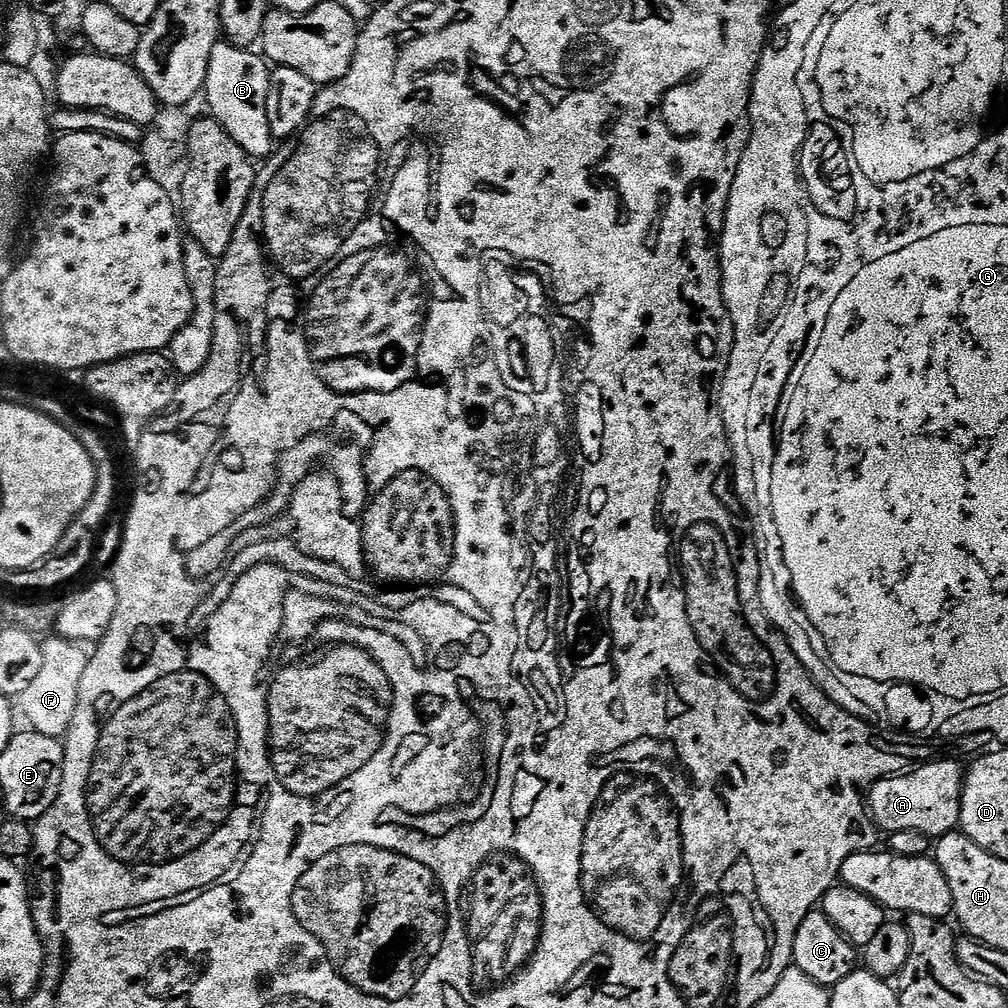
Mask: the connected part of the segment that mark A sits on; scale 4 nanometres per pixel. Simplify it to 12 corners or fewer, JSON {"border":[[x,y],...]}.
{"border":[[930,760],[867,789],[881,833],[959,829],[965,765]]}

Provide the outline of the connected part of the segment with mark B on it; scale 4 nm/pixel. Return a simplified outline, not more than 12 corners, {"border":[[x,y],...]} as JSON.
{"border":[[227,42],[202,92],[211,119],[244,153],[274,151],[270,64]]}

